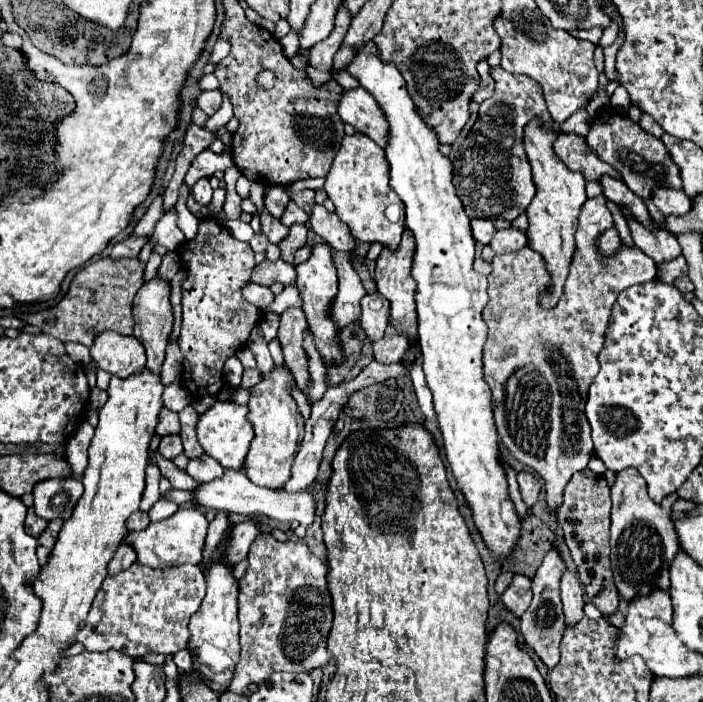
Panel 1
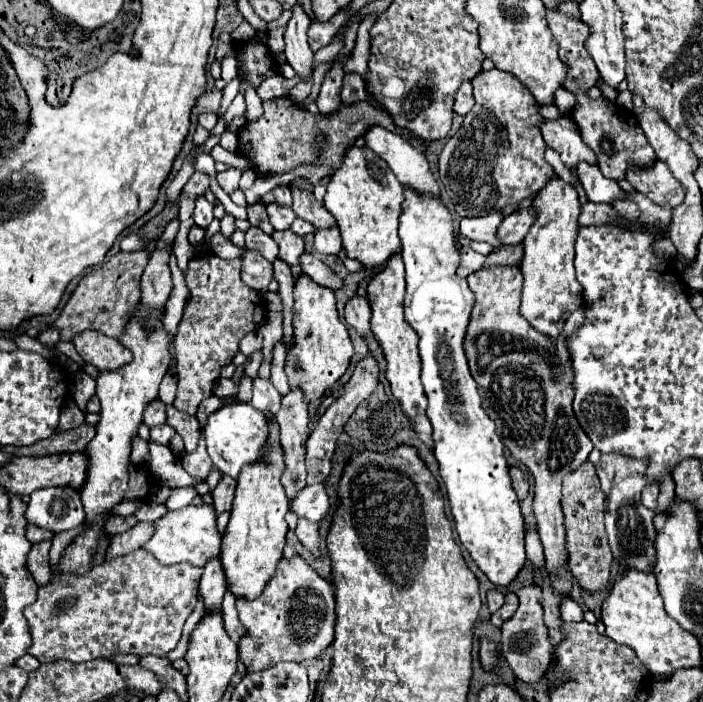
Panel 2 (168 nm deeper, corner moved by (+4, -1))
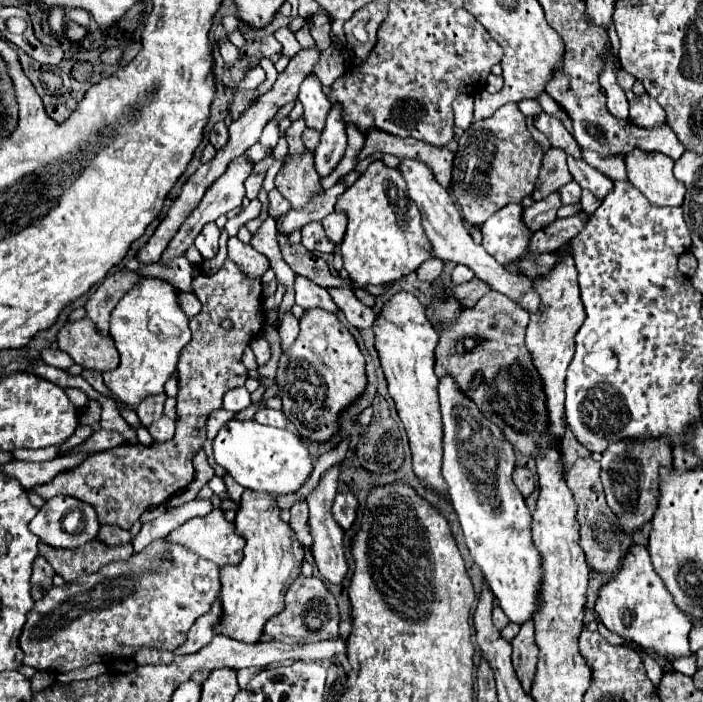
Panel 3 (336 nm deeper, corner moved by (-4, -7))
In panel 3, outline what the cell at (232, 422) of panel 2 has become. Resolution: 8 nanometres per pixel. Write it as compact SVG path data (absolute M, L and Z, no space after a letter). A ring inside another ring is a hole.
M254 419L228 421L218 431L212 447L216 463L222 465L234 477L236 483L240 483L246 489L268 491L272 495L296 493L302 487L302 483L310 477L314 467L308 451L304 449L296 433L292 433L290 429L260 425Z

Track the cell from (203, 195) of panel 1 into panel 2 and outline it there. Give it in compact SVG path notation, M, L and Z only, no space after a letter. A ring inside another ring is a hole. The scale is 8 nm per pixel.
M204 197L196 199L196 209L194 209L194 225L202 227L202 229L208 229L208 225L212 223L212 219L214 219L214 215L212 215L212 205L210 205Z

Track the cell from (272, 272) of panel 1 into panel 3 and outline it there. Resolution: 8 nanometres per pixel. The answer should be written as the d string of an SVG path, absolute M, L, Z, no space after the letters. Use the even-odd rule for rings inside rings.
M238 237L228 239L228 259L232 259L250 279L260 279L270 269L266 255L258 253L252 245L242 243Z

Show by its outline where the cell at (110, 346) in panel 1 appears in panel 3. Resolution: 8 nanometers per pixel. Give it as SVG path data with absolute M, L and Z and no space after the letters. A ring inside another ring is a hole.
M88 317L66 323L58 333L58 347L84 369L112 371L120 365L120 353L114 347L114 341L102 337Z

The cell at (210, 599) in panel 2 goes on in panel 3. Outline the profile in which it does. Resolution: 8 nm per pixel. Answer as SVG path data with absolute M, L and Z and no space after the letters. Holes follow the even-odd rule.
M216 599L212 603L212 609L202 615L190 629L188 633L188 639L184 643L184 647L178 647L176 649L176 655L184 655L184 653L194 653L194 651L200 651L204 645L208 645L212 641L212 637L216 635L214 627L220 623L222 619L222 603L220 599Z

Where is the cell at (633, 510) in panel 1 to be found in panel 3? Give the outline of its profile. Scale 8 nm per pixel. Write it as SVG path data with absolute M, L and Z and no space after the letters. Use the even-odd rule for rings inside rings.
M656 439L656 443L612 443L612 447L602 453L600 477L606 499L626 533L632 535L652 521L660 497L660 471L670 471L672 461L672 449L666 439Z

